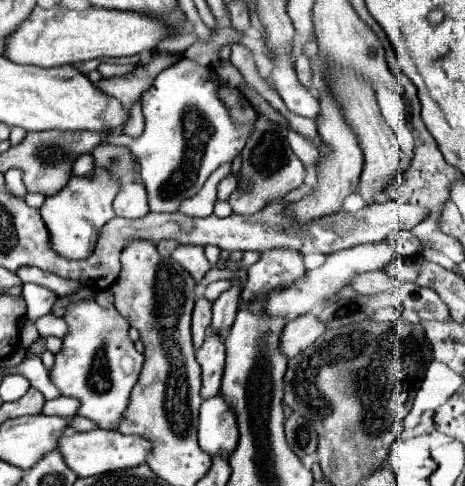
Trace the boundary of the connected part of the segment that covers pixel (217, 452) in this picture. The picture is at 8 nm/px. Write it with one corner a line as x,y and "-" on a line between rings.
220,395
206,399
200,407
198,443
210,457
228,459
238,445
238,427
232,411
224,407

